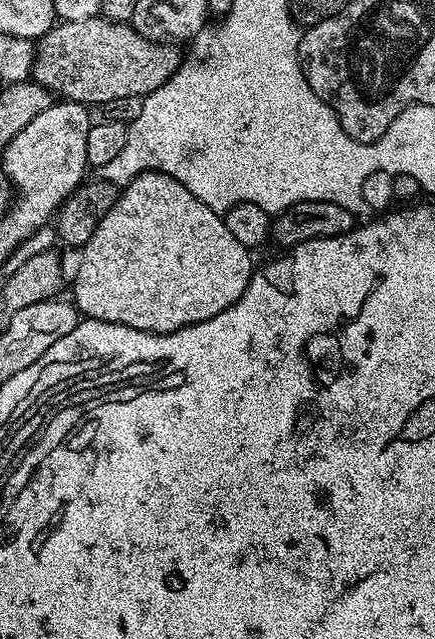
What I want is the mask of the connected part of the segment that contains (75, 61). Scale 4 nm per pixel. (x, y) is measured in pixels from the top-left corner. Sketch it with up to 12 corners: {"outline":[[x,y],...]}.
{"outline":[[102,17],[59,21],[30,78],[102,105],[161,89],[178,46]]}

